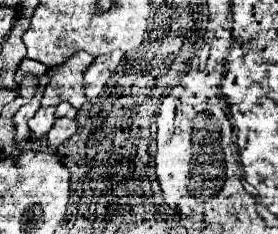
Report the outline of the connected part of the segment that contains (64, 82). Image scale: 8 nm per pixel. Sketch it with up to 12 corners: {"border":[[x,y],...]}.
{"border":[[78,53],[52,69],[42,107],[86,103],[82,75],[94,61]]}

